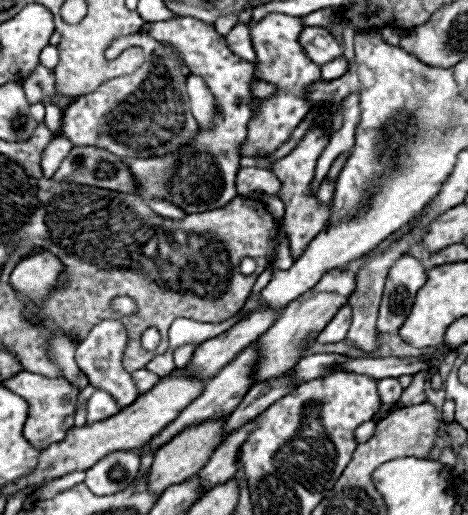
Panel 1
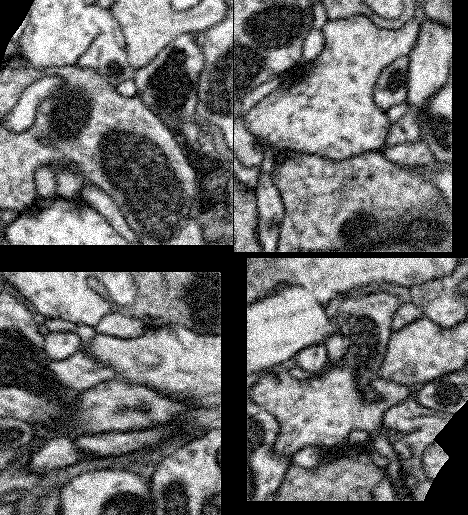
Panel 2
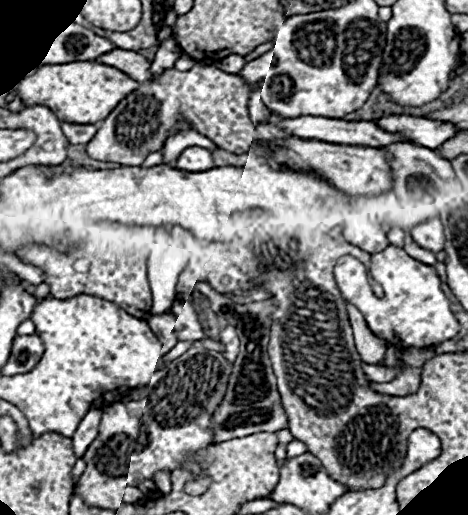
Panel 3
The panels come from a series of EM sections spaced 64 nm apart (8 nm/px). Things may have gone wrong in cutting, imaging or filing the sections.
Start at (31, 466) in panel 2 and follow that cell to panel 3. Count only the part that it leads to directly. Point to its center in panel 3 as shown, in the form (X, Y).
(432, 133)

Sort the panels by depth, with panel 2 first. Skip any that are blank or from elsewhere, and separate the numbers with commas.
2, 3, 1

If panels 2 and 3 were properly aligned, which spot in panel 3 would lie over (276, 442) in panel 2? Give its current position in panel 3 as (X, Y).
(254, 90)

